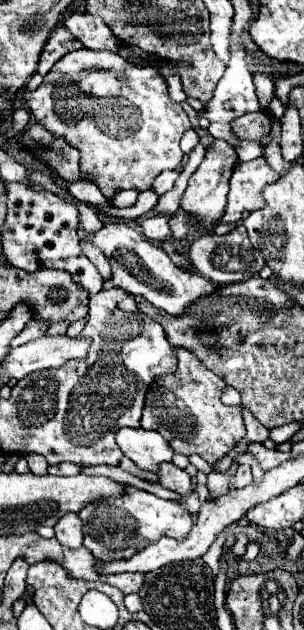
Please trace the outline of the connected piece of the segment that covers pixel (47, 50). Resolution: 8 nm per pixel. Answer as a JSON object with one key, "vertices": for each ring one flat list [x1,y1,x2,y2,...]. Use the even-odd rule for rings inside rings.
{"vertices":[[57,27,57,31,53,31,53,35,49,37,49,41,43,47,41,59,39,59,39,67,37,73,47,75,51,71,51,67,69,51,77,51,83,45,77,43,77,39,73,39,73,35,69,35,69,31,65,27]]}

